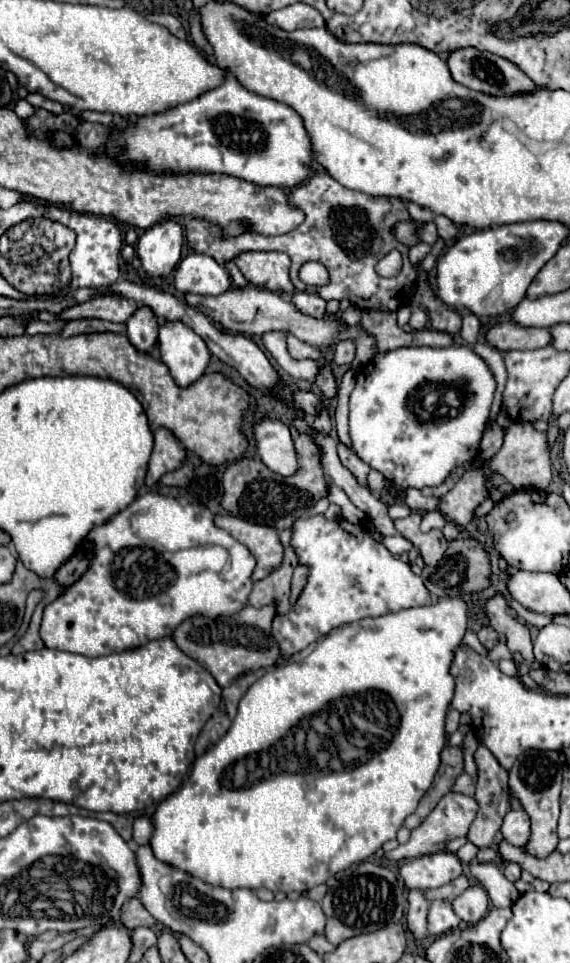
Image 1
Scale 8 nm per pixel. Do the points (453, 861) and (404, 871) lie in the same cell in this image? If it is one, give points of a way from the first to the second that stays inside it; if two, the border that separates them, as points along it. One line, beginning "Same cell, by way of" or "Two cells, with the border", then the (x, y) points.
Same cell, by way of (428, 865)

